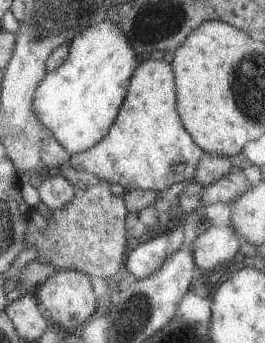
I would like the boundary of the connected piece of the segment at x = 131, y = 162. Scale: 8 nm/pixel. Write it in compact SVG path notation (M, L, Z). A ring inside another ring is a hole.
M143 57L130 77L124 100L108 132L90 148L69 156L68 165L74 170L92 172L100 181L120 184L124 191L153 190L157 193L174 183L182 183L193 176L203 150L196 146L181 125L175 109L175 86L171 66L162 59Z

